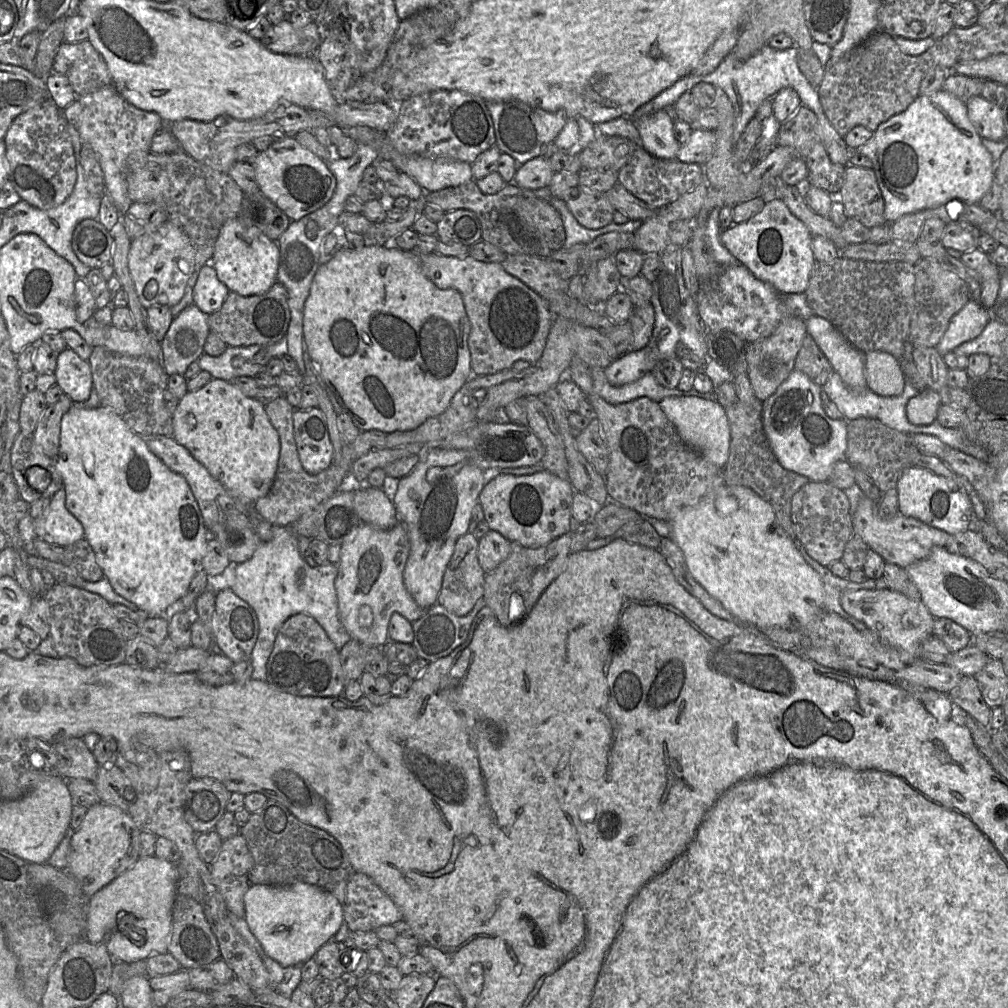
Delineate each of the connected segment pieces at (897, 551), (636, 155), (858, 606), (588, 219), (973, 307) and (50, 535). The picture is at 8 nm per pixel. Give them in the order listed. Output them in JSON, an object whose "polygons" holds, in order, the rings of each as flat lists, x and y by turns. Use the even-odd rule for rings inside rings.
{"polygons":[[[865,495,858,502,856,511,851,517,853,533,860,536,864,542,877,552,886,563,892,563,902,568,926,558,931,550,938,547,946,547,952,534,928,526,918,519,897,513,890,519,880,517,878,501,874,501]],[[638,147,618,172,618,182,635,198,655,209,660,209,674,202,680,196,694,190,703,181,705,181,704,165,685,163,677,158,657,158,643,147]],[[889,588,882,590,847,590,841,593,840,603,846,613,876,632,881,639,899,650,901,659,912,662,921,658,923,642,932,635,935,618,924,603]],[[580,190,579,194,566,201,569,211,573,214,580,225,587,229,600,229,613,222,613,215,616,211,605,194,591,194]],[[970,299,968,303,952,318,947,331,935,346,941,356,953,351,964,342,981,334,992,318,979,301]],[[63,487,52,497,44,514,33,520,33,528,38,538,63,548,85,538,82,523,66,507]]]}

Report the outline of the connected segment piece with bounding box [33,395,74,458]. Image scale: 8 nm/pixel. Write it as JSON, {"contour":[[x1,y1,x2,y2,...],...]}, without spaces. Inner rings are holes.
{"contour":[[64,395,52,406,48,406,38,421,34,431,34,441,49,458,57,458,60,449,61,421,66,412,74,405,73,401]]}

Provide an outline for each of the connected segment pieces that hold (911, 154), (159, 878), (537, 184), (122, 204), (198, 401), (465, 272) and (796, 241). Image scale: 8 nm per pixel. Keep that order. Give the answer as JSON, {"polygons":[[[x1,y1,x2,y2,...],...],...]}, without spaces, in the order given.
{"polygons":[[[941,89,930,95,919,95,906,110,881,123,867,143,852,151,858,151,871,160,877,183,885,203,884,216,887,224,892,224,904,215,940,206,951,199,960,199,968,203,979,204,983,196,991,188,995,175,995,163,993,162,992,155,982,144,981,138,969,120,966,104,956,96]],[[156,856,139,858,129,869,91,897,86,941,104,946,115,961,147,960,150,956,168,952,177,883,178,871,173,863]],[[540,156,519,166,513,183,524,190,538,190,549,186,554,174,549,156]],[[112,83,77,99,82,105,77,126,81,142,89,144,99,156,106,193,112,197,120,214,124,214,133,203,127,193,126,160,135,152,151,153,153,136,166,122,157,113,139,109,126,101]],[[212,378,205,386,188,391,173,414,173,438,183,445,208,472,243,504,254,504,272,487,277,471,280,441,272,426,265,406,255,398,246,396,232,382]],[[416,252,430,280,441,289,456,289,462,296,471,323,468,344,472,375,496,374,513,369,518,360,536,363,541,358,555,320,545,298,507,273,502,263]],[[779,198,766,202,764,208,748,221,734,224,720,234,721,243,737,261,780,294,806,291,815,264,812,238,807,226]]]}

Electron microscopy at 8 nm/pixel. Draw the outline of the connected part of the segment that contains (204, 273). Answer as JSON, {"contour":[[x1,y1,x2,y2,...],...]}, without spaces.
{"contour":[[211,264,202,266,193,288,193,302,204,313,211,314,219,310,230,290,222,283]]}

